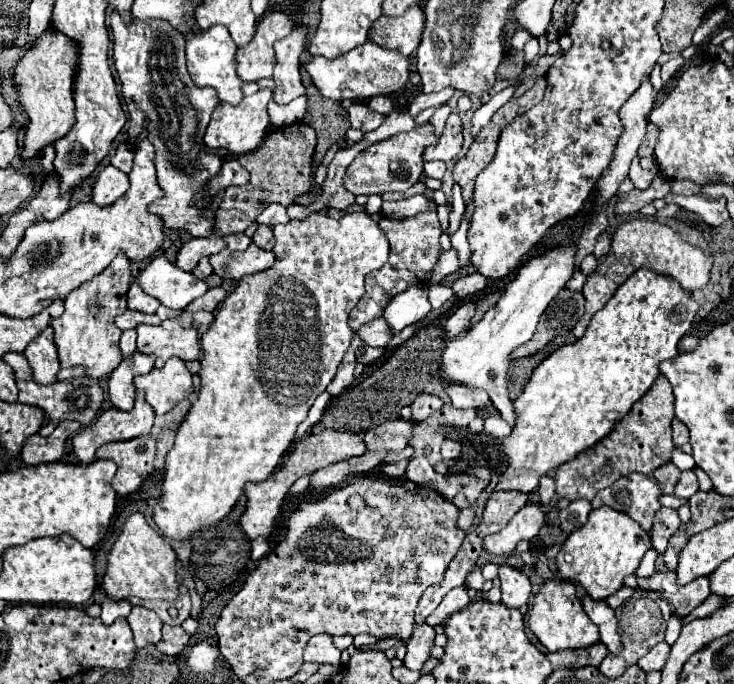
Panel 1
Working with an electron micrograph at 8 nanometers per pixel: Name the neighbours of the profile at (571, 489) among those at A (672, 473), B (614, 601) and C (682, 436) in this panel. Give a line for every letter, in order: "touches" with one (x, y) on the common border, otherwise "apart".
A: touches (660, 466)
B: apart
C: touches (671, 432)

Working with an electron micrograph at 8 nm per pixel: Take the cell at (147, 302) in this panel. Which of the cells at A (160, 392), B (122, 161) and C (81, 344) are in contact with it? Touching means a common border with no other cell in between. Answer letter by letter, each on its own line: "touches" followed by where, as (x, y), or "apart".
A: apart
B: apart
C: touches (126, 294)

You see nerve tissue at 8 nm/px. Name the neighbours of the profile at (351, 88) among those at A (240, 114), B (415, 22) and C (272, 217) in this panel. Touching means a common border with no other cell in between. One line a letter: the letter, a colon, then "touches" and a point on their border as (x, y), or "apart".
A: apart
B: touches (390, 48)
C: apart

